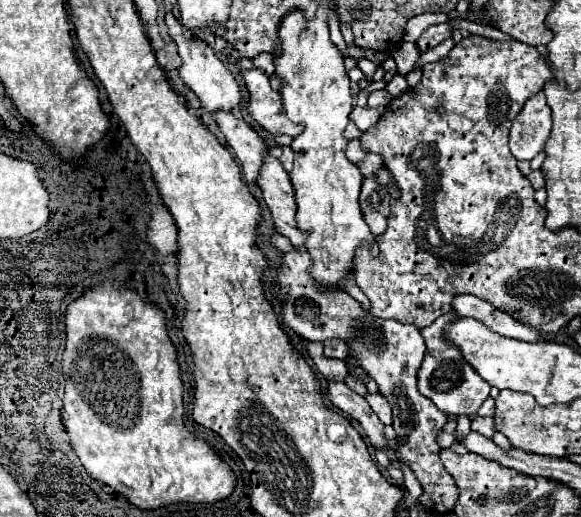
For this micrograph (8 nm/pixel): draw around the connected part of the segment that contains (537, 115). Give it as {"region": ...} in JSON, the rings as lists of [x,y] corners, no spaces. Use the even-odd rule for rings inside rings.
{"region":[[[545,94],[529,98],[509,132],[509,148],[517,160],[533,160],[545,146],[551,130],[551,110],[545,104]]]}

